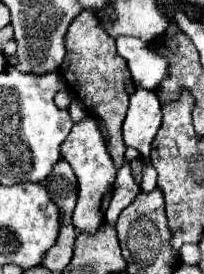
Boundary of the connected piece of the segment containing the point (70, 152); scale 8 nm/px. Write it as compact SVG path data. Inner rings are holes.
M87 116L81 122L77 122L73 126L73 130L69 132L67 140L63 142L61 154L63 154L63 160L67 160L71 164L71 168L77 174L77 180L79 180L79 200L77 200L77 206L73 212L73 224L79 232L93 232L105 220L105 210L107 210L111 194L113 194L113 182L115 182L115 172L117 172L117 168L105 148L105 142L99 134L97 120Z

